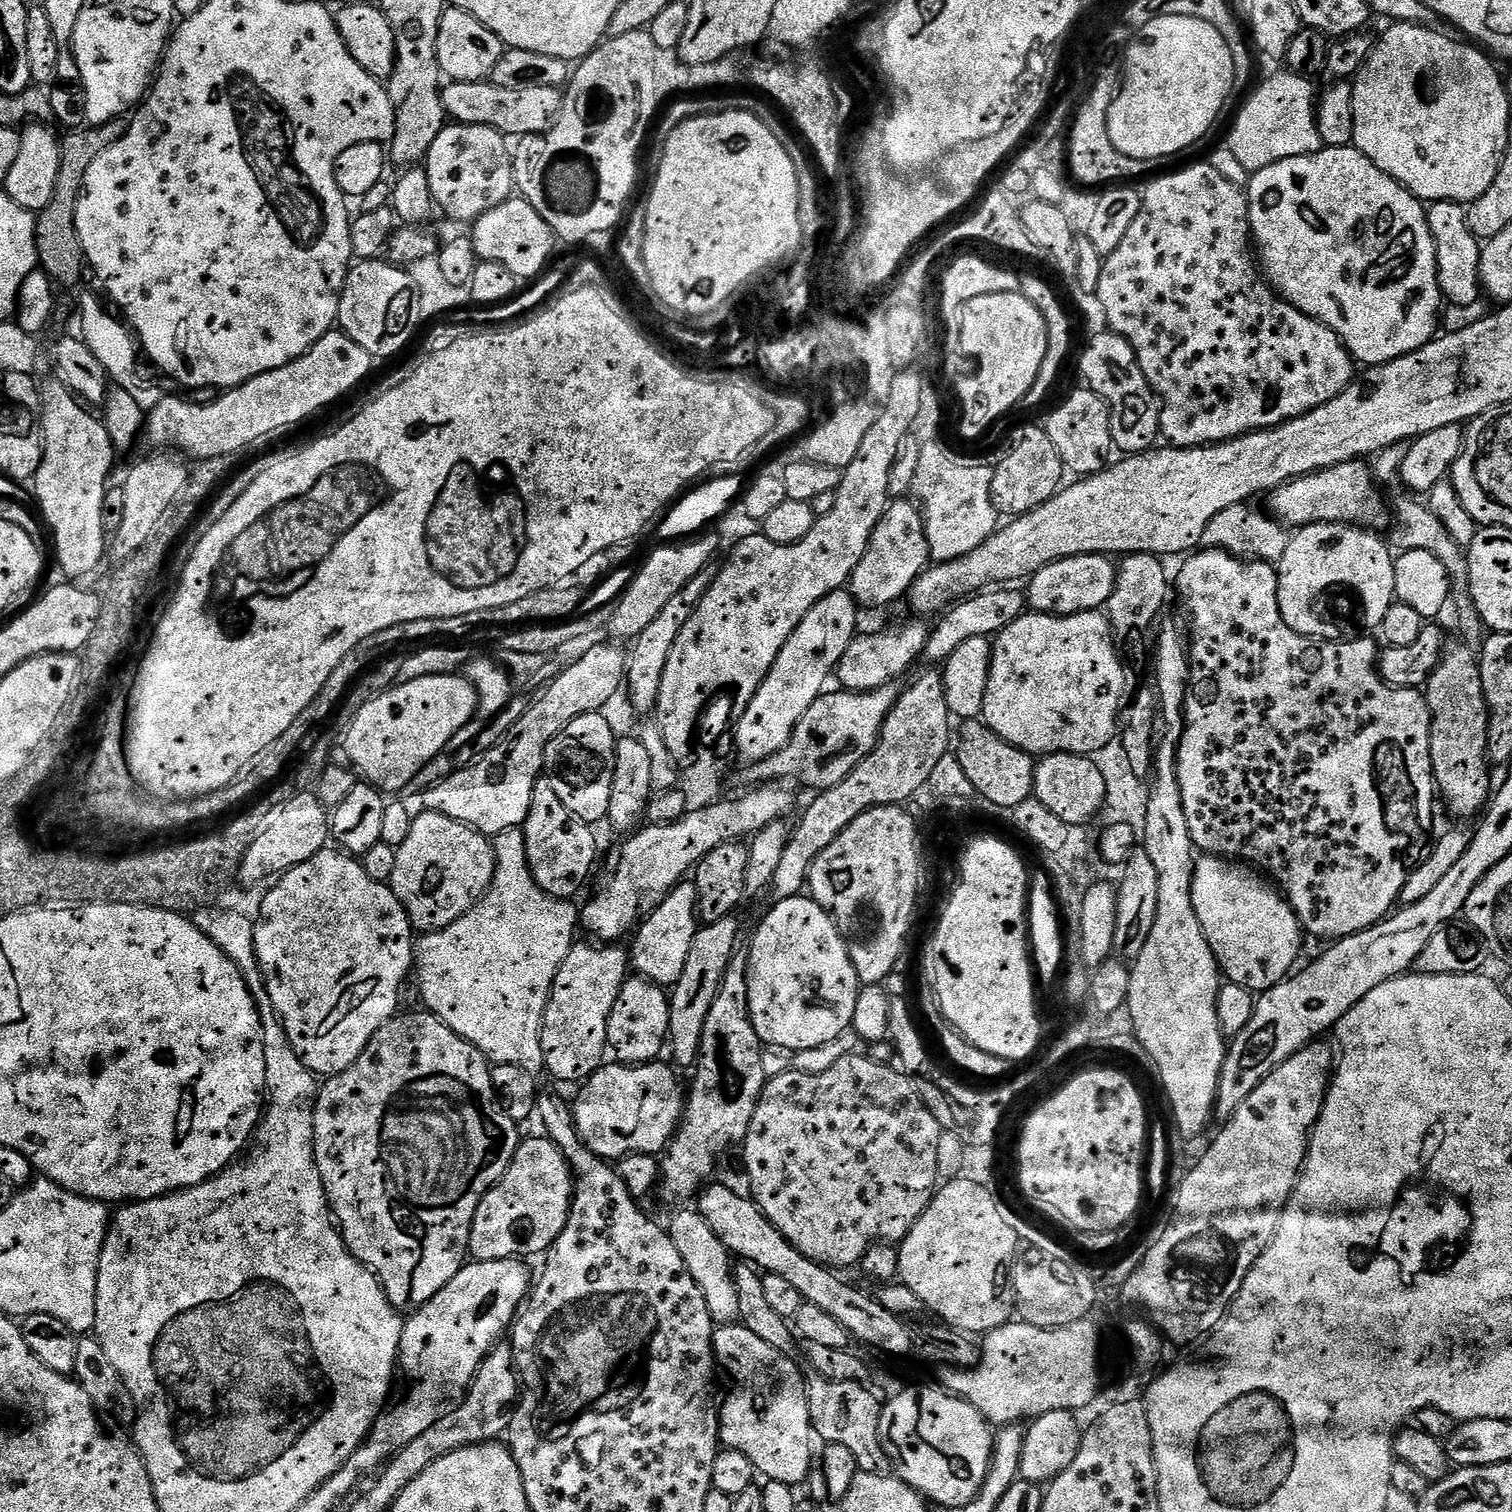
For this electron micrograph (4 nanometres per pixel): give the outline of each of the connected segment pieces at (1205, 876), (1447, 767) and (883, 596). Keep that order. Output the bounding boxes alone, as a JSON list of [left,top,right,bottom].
[[1192,855,1300,994],[1426,646,1494,822],[850,499,929,608]]

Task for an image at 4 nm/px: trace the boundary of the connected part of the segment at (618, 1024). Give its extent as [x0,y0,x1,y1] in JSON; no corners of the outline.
[607,975,670,1064]

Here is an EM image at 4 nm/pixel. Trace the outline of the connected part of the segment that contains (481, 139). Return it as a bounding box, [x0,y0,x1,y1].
[426,123,516,222]

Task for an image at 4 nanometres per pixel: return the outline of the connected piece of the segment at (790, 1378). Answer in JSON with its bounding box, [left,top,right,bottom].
[712,1322,814,1486]

